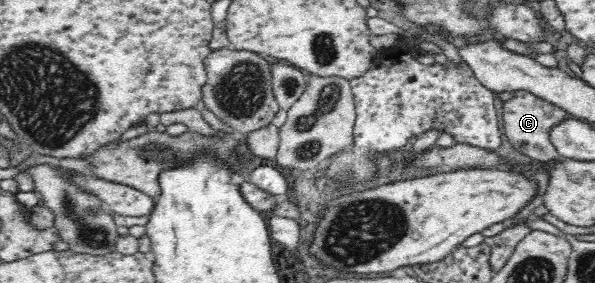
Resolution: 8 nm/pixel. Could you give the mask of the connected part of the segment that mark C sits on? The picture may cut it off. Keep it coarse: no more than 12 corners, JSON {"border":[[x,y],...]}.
{"border":[[529,91],[503,103],[513,148],[542,164],[561,158],[549,128],[568,115]]}

